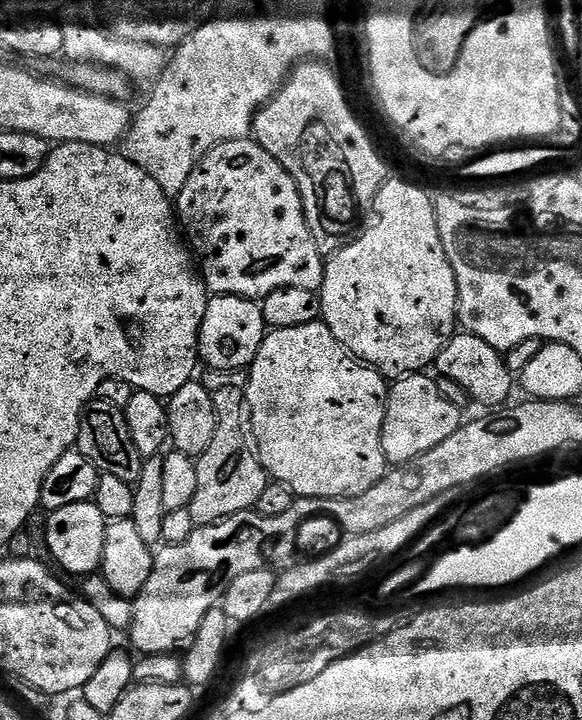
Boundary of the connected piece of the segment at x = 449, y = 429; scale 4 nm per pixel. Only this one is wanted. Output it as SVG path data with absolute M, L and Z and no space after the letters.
M404 374L388 389L386 402L386 418L382 426L382 450L389 465L409 464L426 450L434 450L438 442L446 442L454 430L462 423L461 409L455 408L442 394L438 394L438 386L428 374Z

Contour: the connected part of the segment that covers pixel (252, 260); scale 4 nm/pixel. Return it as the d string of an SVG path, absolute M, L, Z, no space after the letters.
M251 138L235 140L214 146L214 150L210 150L210 154L206 154L206 158L202 158L202 162L198 162L198 166L194 166L194 174L190 174L190 178L186 178L186 186L182 186L180 195L175 197L174 211L178 217L179 227L198 261L199 271L202 273L202 279L209 293L217 296L241 296L247 300L260 302L274 290L282 290L290 286L299 286L301 290L310 290L311 292L320 291L324 281L326 260L325 257L320 257L320 248L316 245L319 244L317 237L313 236L308 228L298 186L292 175L274 158L270 158L270 154L266 154L266 150L262 150L262 146L257 144L255 140Z

